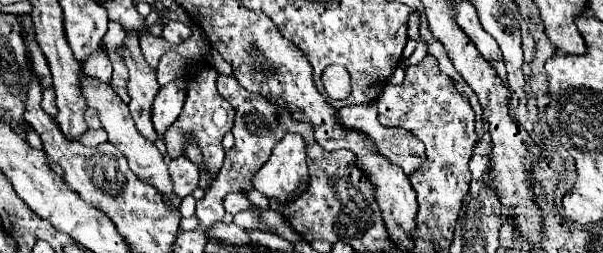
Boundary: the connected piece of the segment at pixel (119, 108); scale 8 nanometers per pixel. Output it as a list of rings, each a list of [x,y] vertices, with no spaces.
[[[79,75],[81,79],[81,95],[87,103],[87,107],[95,109],[99,113],[99,119],[101,119],[101,125],[103,129],[107,131],[109,135],[109,141],[127,157],[129,161],[129,167],[131,171],[145,183],[157,187],[165,199],[169,199],[169,203],[173,203],[175,207],[179,207],[181,199],[173,195],[173,189],[171,189],[171,179],[169,179],[169,171],[167,171],[167,165],[163,161],[163,155],[159,153],[159,149],[147,141],[143,135],[139,135],[133,119],[131,119],[131,113],[127,111],[127,105],[121,101],[121,97],[113,91],[113,87],[109,83],[99,83],[99,79],[91,79],[89,75]]]

